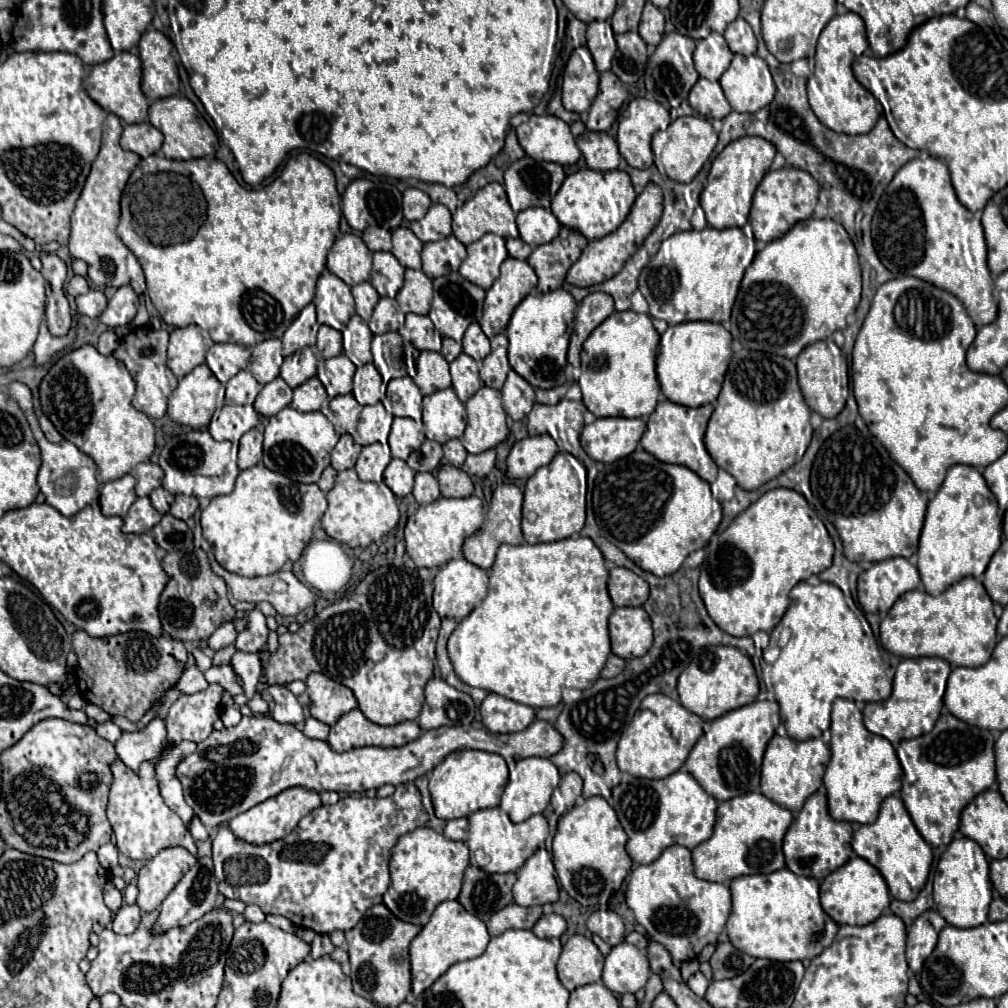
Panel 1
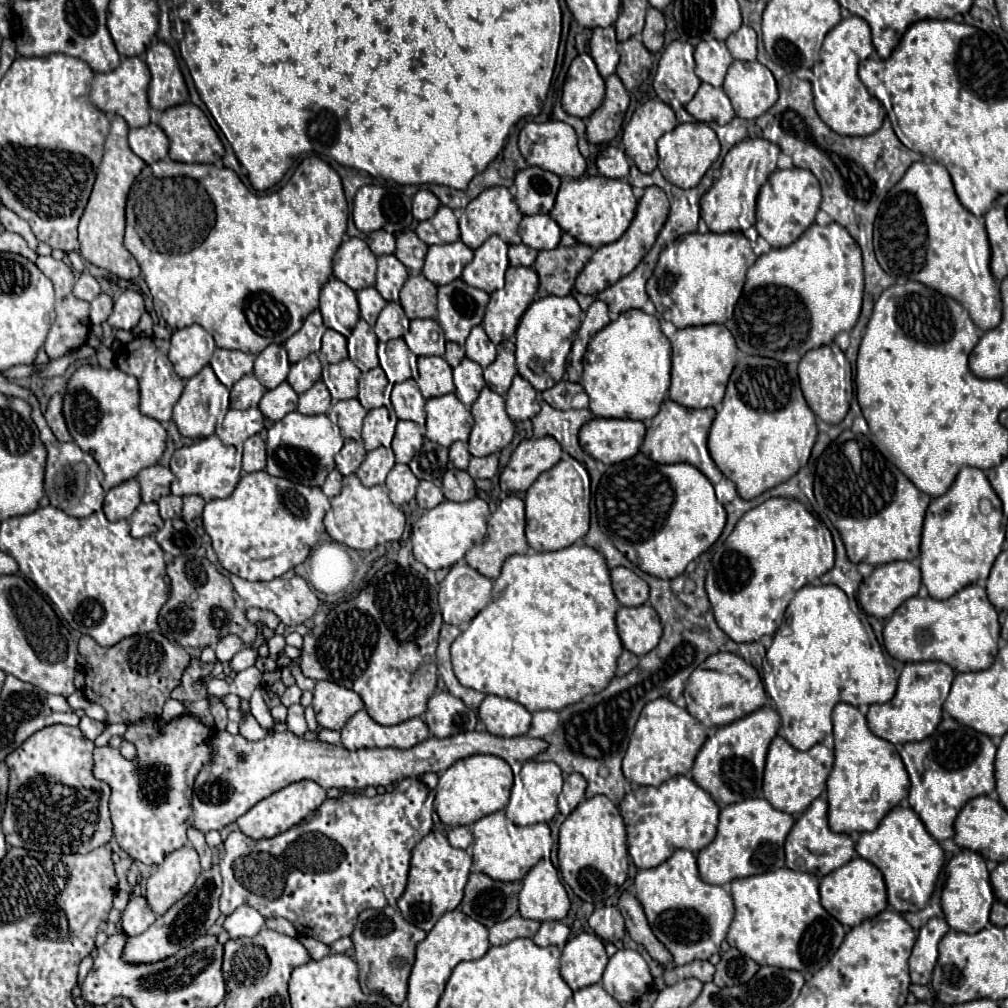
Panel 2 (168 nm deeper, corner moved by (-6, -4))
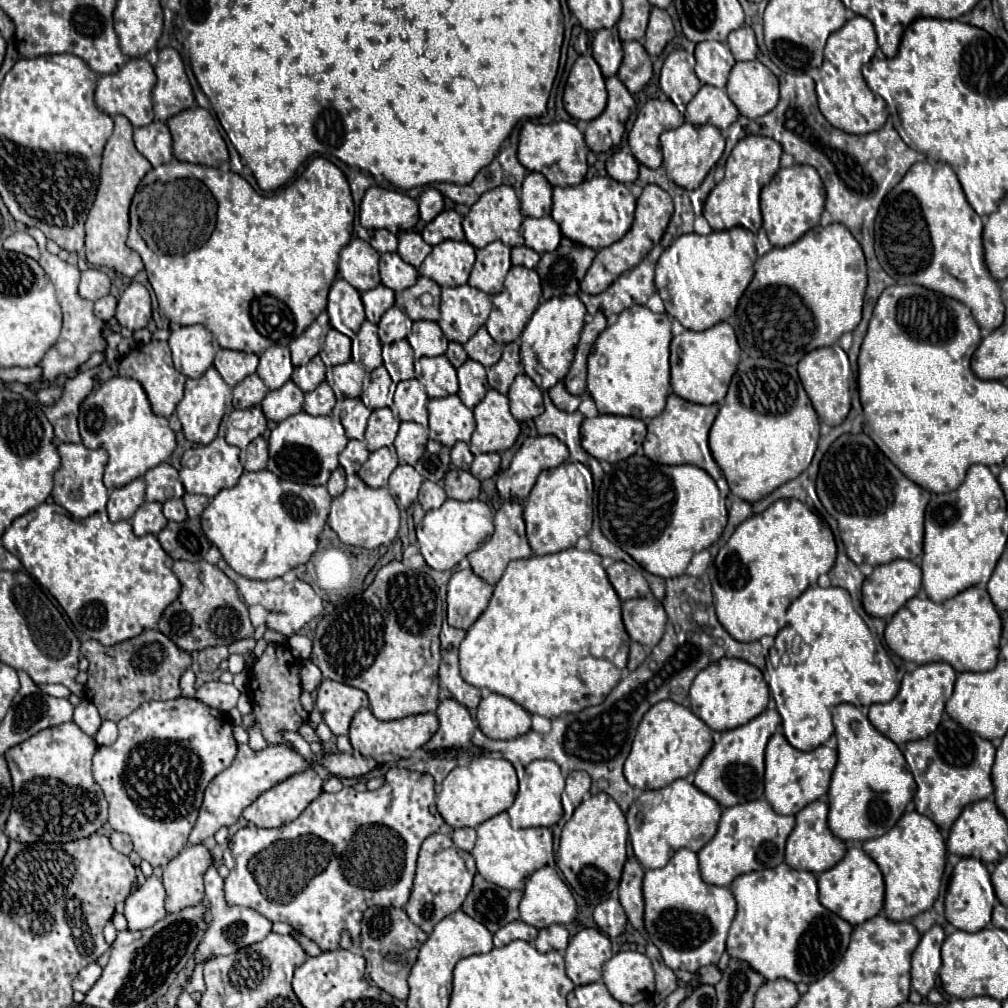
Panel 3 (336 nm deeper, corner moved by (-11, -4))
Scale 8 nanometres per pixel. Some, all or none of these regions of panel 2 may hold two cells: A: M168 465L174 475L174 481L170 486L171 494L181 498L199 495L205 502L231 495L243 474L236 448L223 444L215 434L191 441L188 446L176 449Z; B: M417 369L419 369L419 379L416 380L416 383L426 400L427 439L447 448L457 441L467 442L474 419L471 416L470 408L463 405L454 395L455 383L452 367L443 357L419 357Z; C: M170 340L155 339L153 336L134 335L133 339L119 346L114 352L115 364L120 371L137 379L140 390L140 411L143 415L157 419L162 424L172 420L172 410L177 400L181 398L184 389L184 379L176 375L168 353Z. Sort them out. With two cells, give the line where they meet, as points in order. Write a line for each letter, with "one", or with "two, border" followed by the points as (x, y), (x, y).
A: one
B: two, border (453, 393), (447, 392), (438, 396), (432, 396), (426, 400)
C: one

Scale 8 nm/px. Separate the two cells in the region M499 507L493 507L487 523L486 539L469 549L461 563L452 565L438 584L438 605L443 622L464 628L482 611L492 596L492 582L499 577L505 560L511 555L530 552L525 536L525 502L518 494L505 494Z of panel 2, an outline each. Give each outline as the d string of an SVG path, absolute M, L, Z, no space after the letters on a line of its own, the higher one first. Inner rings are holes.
M505 494L505 499L499 503L499 507L493 507L487 523L486 539L480 544L469 549L464 555L463 563L479 571L484 577L492 581L501 574L505 560L511 555L525 554L530 552L529 544L525 536L525 502L518 494Z
M466 563L450 567L438 584L438 605L443 622L464 628L492 596L492 580Z

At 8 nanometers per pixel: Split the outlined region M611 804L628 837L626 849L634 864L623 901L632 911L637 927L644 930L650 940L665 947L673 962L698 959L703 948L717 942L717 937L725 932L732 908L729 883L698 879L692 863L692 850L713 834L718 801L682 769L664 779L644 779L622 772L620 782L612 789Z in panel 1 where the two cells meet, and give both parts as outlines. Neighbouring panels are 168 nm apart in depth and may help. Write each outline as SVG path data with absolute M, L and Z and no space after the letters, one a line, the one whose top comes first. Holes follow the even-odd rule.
M682 769L664 779L644 779L622 772L618 785L612 789L612 807L628 837L627 853L634 866L653 863L673 844L693 850L713 834L718 801L697 783L693 775Z
M673 844L667 847L653 863L634 866L627 879L626 886L623 901L632 911L637 927L644 930L650 940L665 947L665 950L671 954L672 961L677 964L698 959L697 957L699 957L703 948L717 942L717 937L725 932L732 908L729 883L723 884L698 879L694 873L692 850L687 849L687 847Z

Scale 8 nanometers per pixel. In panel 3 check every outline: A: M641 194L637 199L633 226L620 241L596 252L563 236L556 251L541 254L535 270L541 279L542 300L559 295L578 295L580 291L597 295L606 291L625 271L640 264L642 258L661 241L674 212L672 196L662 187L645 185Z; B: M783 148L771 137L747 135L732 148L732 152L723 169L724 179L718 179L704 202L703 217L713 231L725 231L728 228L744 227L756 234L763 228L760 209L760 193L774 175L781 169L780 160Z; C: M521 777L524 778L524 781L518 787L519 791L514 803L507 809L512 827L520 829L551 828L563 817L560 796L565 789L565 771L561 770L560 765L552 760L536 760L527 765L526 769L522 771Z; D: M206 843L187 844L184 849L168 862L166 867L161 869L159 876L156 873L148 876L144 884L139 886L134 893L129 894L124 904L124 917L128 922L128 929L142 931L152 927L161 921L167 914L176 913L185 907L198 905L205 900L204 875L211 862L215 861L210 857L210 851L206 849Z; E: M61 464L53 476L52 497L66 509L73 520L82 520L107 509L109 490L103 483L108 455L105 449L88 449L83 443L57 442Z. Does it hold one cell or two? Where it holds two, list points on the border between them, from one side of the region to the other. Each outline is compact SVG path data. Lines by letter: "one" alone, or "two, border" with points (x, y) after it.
A: two, border (596, 252), (580, 281), (580, 290)
B: one
C: one
D: two, border (159, 876), (164, 887), (164, 909), (167, 913)
E: one

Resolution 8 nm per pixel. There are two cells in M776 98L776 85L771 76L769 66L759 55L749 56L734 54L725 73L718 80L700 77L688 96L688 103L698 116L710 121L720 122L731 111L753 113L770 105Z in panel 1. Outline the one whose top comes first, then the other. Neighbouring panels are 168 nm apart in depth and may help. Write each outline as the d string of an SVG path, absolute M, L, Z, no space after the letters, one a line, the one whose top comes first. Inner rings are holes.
M734 54L718 82L735 112L756 112L776 98L776 85L769 66L756 54Z
M700 77L688 96L688 103L698 116L708 118L710 121L720 122L731 113L729 100L724 95L724 88L718 80Z

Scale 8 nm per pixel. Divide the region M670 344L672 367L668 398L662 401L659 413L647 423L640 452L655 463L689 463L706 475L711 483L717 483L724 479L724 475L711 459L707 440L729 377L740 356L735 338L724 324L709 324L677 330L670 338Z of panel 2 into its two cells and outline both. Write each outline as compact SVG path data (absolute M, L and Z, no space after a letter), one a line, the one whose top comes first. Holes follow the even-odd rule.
M709 324L679 329L670 338L671 372L668 398L691 409L718 409L740 353L736 341L724 324Z
M670 398L662 401L659 413L650 419L646 426L646 435L641 445L643 452L649 459L660 464L689 463L697 467L701 473L707 476L711 483L717 483L724 479L724 475L715 466L711 459L707 440L711 424L715 419L717 409L707 407L705 409L691 409L675 403Z

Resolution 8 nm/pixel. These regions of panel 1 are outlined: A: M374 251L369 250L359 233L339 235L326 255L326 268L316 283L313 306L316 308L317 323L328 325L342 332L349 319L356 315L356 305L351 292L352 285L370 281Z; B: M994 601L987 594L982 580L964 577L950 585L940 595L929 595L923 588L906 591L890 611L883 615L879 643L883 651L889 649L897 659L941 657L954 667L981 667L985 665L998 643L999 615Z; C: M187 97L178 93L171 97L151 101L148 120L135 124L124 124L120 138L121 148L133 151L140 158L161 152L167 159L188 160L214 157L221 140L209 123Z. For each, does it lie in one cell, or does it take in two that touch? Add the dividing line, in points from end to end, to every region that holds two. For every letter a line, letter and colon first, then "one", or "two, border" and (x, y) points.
A: two, border (325, 268), (338, 278), (350, 286)
B: one
C: two, border (147, 121), (162, 134), (161, 151)

